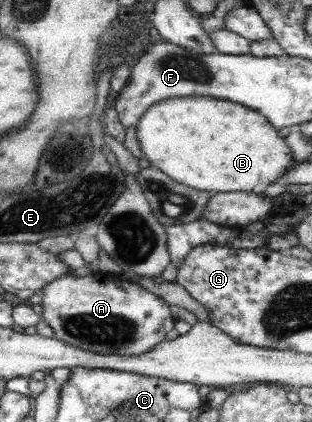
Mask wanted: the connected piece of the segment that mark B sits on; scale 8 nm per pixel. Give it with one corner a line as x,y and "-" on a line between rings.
185,96
154,104
136,126
137,140
150,164
189,188
210,193
259,191
294,165
292,149
268,117
219,96

